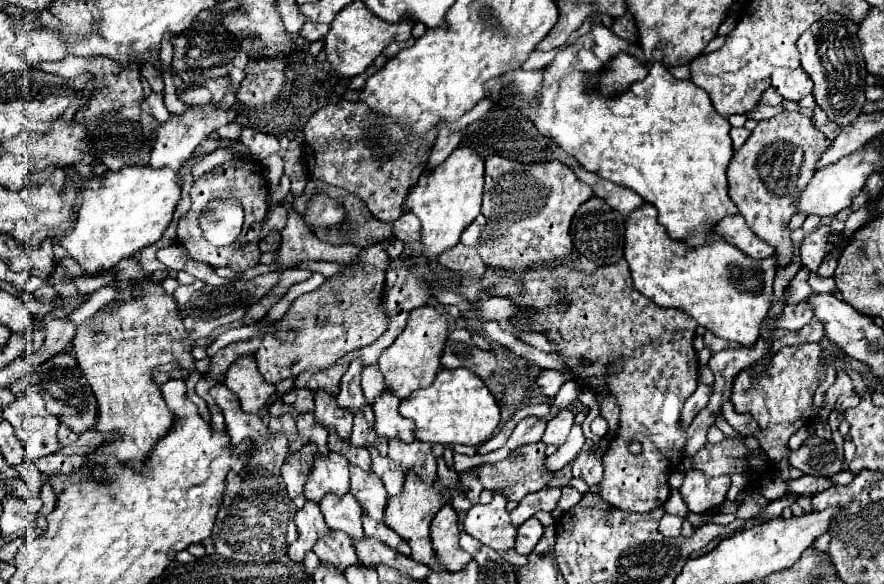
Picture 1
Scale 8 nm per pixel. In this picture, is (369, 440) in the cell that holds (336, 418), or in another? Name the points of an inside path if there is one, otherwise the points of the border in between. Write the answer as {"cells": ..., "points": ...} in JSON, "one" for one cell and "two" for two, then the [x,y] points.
{"cells":"two","points":[[350,442],[354,424],[354,415]]}

